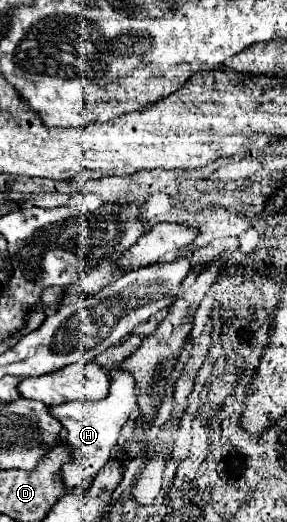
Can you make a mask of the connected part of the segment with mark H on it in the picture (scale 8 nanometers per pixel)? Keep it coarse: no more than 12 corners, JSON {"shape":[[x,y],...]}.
{"shape":[[110,367],[106,399],[50,407],[72,461],[64,495],[88,489],[138,407],[132,373]]}

